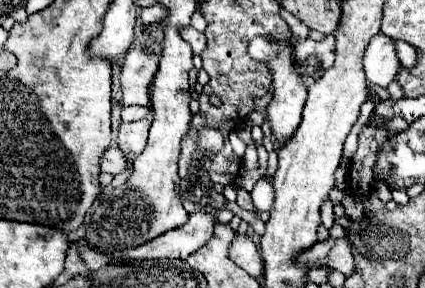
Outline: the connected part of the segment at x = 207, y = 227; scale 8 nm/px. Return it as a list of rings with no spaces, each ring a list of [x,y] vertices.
[[[219,209],[205,213],[195,211],[191,213],[189,221],[181,229],[173,229],[169,233],[163,233],[161,237],[155,237],[153,241],[125,251],[111,253],[115,259],[187,259],[193,251],[197,251],[201,245],[205,245],[213,233],[213,225],[217,221]]]

